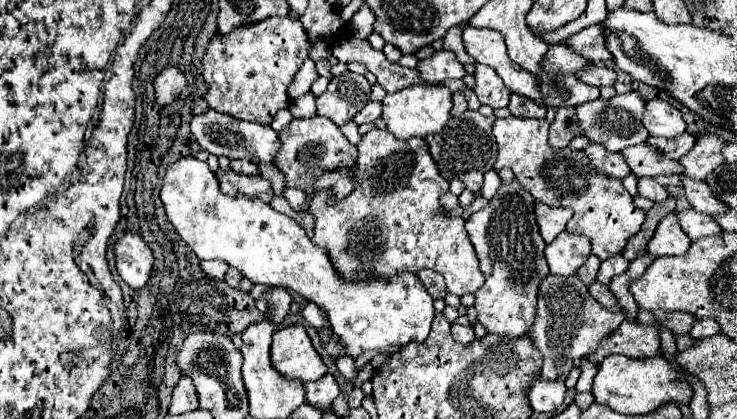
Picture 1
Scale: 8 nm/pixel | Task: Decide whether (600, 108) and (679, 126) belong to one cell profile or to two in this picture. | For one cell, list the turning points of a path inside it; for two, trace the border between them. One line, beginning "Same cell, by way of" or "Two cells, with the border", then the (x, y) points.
Two cells, with the border (644, 101), (645, 106), (644, 112), (642, 112), (642, 122), (645, 126), (645, 129), (649, 132), (650, 136)

